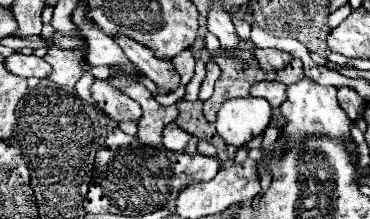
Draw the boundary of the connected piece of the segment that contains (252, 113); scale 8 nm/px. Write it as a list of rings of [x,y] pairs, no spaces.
[[[247,97],[233,99],[221,105],[217,111],[217,133],[225,139],[227,145],[245,145],[253,137],[261,135],[271,119],[271,105],[265,99]]]

